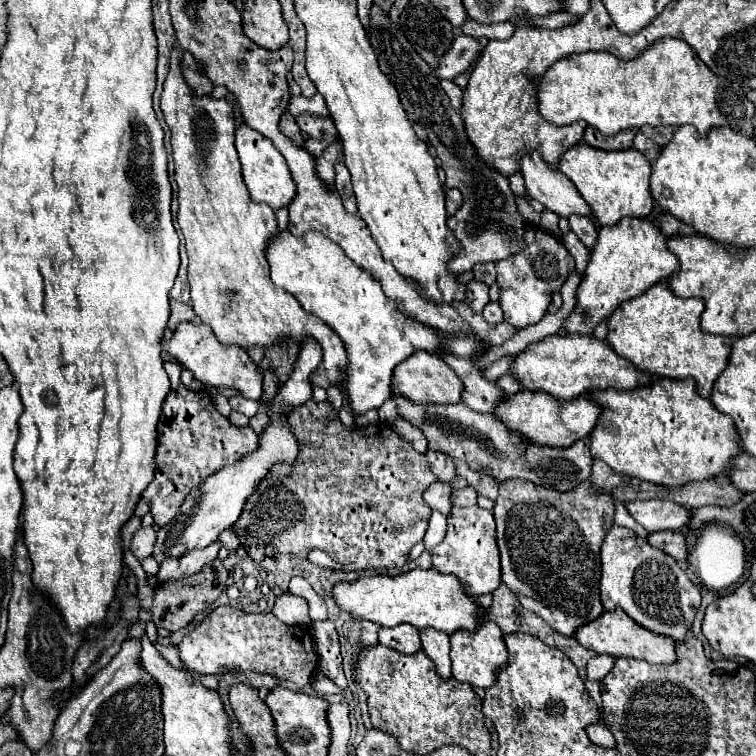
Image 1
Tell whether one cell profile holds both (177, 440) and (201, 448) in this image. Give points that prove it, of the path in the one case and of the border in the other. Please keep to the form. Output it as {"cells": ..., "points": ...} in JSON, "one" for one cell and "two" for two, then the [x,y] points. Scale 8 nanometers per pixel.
{"cells":"one","points":[[193,452]]}

